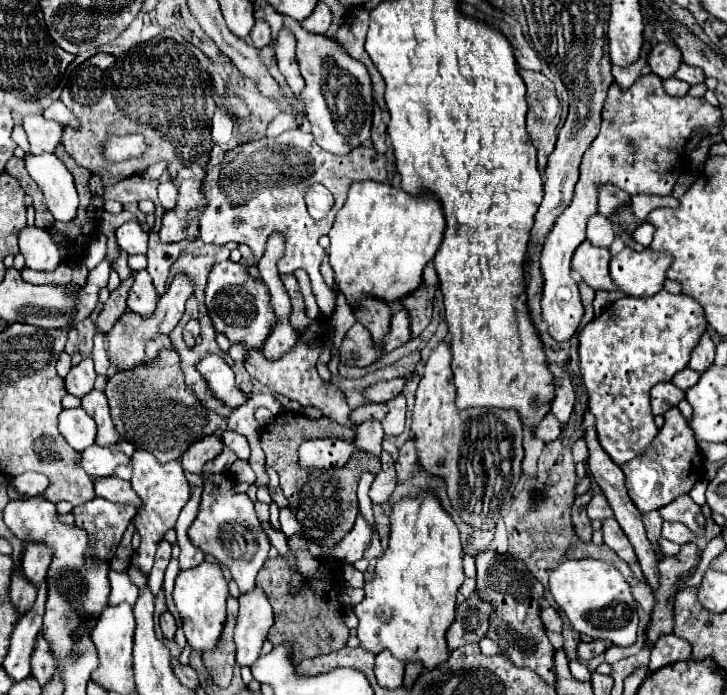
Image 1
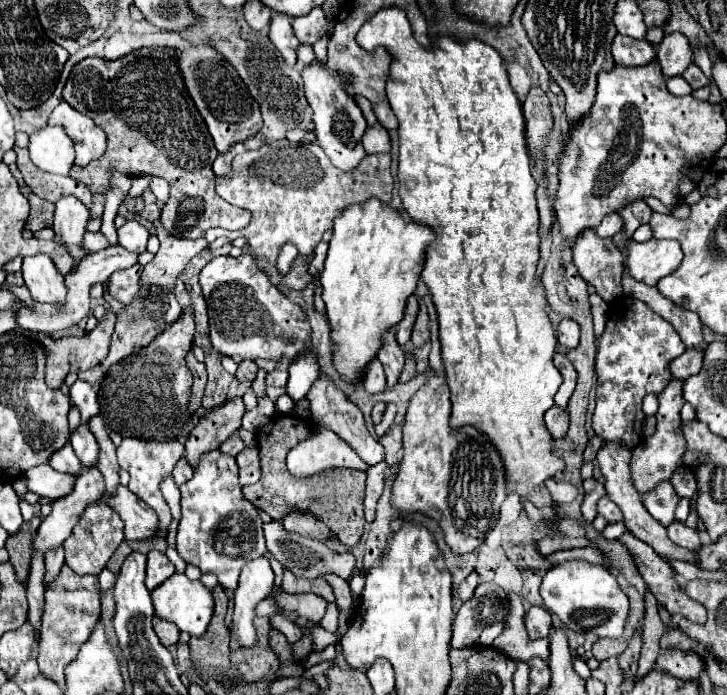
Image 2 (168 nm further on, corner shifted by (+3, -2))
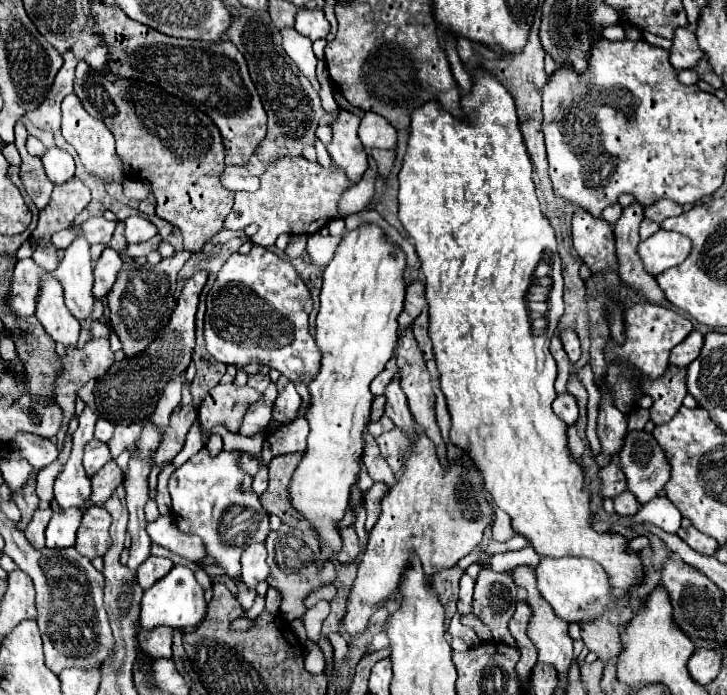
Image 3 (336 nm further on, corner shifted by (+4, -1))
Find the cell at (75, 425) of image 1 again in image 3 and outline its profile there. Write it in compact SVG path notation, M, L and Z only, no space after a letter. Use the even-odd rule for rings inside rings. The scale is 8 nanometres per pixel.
M91 439L85 445L85 455L83 455L83 467L87 471L87 477L93 477L109 459L111 459L109 447L97 439Z

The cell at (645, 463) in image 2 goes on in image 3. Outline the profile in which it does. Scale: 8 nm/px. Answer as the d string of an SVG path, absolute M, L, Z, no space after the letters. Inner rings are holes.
M669 365L663 377L659 379L641 379L641 389L643 393L653 397L651 405L651 421L655 425L667 423L681 407L683 397L687 395L685 387L685 367Z

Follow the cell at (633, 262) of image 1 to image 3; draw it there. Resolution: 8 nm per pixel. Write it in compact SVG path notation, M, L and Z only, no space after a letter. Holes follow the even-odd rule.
M659 229L653 237L639 243L639 255L649 275L659 275L665 269L681 265L689 253L691 239L675 231Z

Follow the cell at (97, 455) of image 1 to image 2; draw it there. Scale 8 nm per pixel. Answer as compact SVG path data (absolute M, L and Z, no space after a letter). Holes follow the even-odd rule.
M66 444L64 448L60 448L60 452L56 452L56 456L52 456L52 464L50 466L54 470L58 470L58 472L72 474L72 476L80 476L80 472L84 470L84 464L72 452L72 446L70 444Z

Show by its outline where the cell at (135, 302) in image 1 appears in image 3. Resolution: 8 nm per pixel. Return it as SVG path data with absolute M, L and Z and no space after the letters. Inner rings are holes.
M105 249L95 265L95 287L93 287L93 295L97 299L103 299L107 295L107 291L111 291L117 273L121 267L121 257L117 255L117 251L113 249Z

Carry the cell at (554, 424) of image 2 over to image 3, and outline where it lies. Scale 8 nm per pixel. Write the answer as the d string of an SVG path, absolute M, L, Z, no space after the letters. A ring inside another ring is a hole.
M563 393L563 395L557 395L557 399L553 401L553 411L559 419L563 419L567 425L573 425L577 421L577 401L573 395L569 393Z

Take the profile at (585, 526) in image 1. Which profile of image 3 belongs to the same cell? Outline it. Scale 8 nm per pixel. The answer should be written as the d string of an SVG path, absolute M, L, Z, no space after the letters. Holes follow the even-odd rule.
M615 461L603 467L599 475L603 481L603 497L617 497L627 489L627 479Z

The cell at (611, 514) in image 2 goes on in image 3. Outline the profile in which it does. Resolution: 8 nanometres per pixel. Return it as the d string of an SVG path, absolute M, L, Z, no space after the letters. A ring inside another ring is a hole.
M623 493L623 495L619 495L619 497L615 497L615 513L619 513L619 515L635 515L637 511L639 511L639 501L635 499L635 495L633 493Z

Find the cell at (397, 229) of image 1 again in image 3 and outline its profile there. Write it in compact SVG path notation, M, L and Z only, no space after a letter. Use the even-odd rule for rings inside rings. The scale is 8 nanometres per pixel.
M363 223L359 229L349 231L341 245L337 247L331 263L323 273L323 289L321 289L321 309L315 325L315 341L321 351L321 367L319 373L309 383L309 405L305 411L305 419L311 427L307 449L299 467L291 477L291 485L287 493L291 495L291 505L299 511L309 525L315 529L321 543L321 561L331 561L343 547L343 539L339 535L339 521L349 509L351 487L359 481L359 463L363 455L363 433L369 423L371 405L375 395L369 391L371 381L385 369L385 363L393 357L397 345L397 317L403 311L405 299L405 253L389 243L377 225Z

